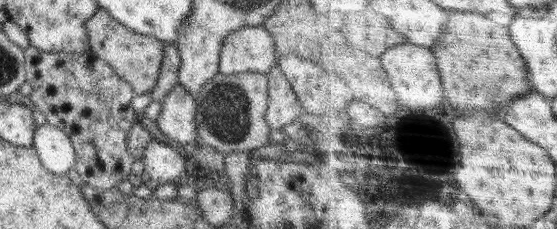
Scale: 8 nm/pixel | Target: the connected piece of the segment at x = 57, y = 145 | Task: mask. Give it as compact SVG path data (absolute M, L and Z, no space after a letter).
M48 123L37 126L33 146L41 165L52 174L67 174L76 164L76 151L70 136Z

